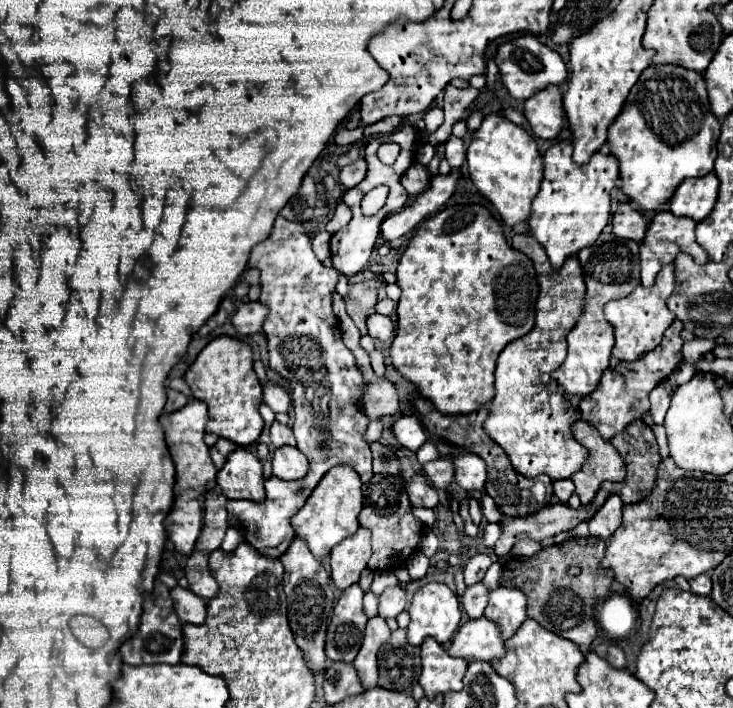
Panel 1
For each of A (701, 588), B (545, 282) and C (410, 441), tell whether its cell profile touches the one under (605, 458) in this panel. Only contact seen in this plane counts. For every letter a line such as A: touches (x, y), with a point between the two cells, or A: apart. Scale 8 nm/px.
A: apart
B: touches (581, 444)
C: apart

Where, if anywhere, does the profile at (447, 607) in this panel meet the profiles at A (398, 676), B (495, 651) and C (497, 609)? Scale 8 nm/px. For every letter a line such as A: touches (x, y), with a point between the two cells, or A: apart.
A: touches (409, 642)
B: touches (455, 633)
C: apart

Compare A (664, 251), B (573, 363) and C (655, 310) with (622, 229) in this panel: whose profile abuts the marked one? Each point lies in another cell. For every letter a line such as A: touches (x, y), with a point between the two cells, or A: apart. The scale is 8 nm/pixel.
A: touches (645, 232)
B: touches (625, 238)
C: apart

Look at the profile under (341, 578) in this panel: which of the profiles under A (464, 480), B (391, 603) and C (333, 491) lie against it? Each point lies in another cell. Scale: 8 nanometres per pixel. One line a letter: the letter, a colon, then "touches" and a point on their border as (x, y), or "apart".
A: apart
B: apart
C: touches (343, 539)

